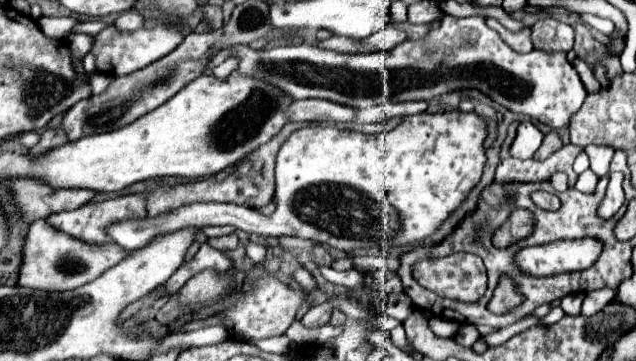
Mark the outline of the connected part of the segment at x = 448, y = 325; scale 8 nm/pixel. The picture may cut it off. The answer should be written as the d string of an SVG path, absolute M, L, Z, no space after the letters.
M432 317L430 319L430 329L438 335L438 337L452 337L458 329L458 323L454 323L452 319L446 319L446 317Z

